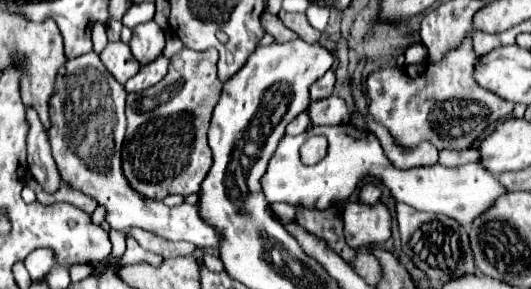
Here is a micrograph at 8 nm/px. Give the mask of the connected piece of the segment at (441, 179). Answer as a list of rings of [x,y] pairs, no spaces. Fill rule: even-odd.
[[[338,124],[338,126],[310,126],[304,134],[284,136],[268,162],[268,170],[262,178],[264,194],[268,202],[286,202],[310,210],[328,210],[338,202],[346,202],[360,182],[366,178],[378,180],[390,190],[390,196],[396,202],[404,202],[414,206],[420,212],[436,212],[448,218],[454,218],[458,224],[468,226],[472,220],[482,214],[492,202],[504,194],[504,186],[496,176],[488,174],[480,164],[464,164],[456,168],[446,168],[442,164],[418,166],[410,170],[400,170],[392,166],[392,162],[384,156],[380,142],[376,136],[358,128],[356,124]],[[322,134],[328,138],[328,154],[330,160],[322,160],[316,166],[304,166],[298,158],[300,146],[310,138]]]

